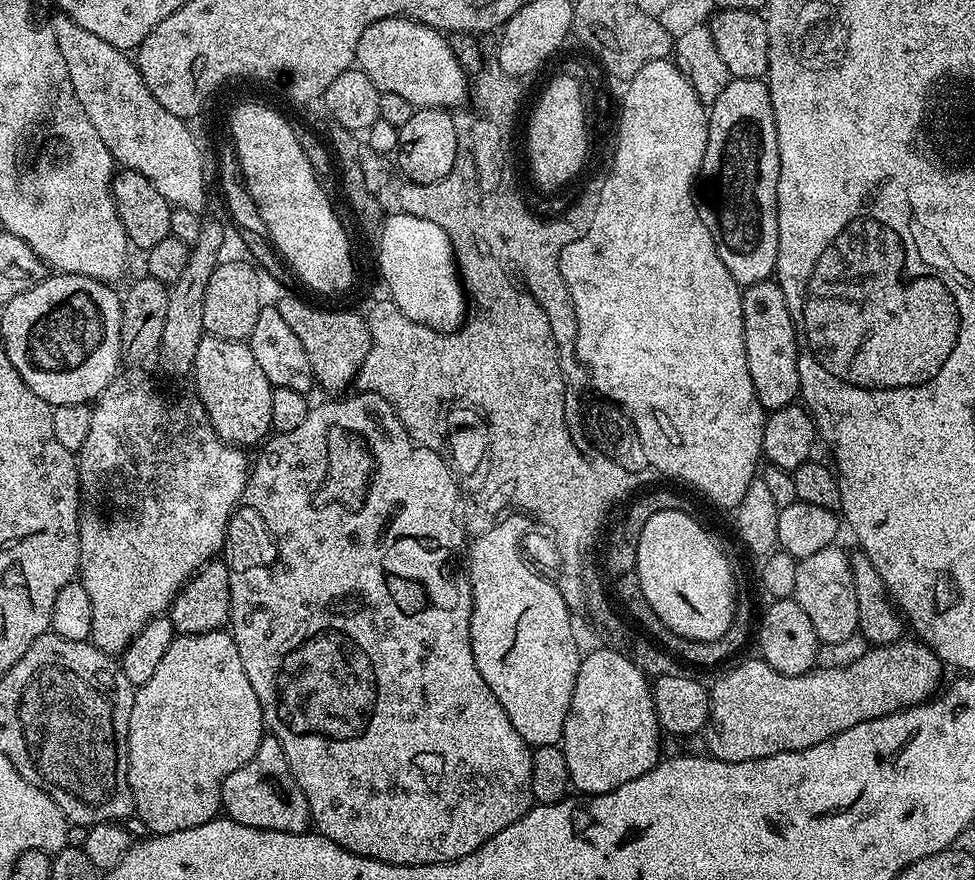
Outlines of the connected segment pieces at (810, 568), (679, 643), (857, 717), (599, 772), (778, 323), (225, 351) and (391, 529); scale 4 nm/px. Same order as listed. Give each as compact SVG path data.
M840 546L826 550L818 550L818 554L810 554L810 558L799 561L794 574L794 590L792 596L806 610L810 622L814 622L814 634L821 644L842 642L846 638L857 635L858 598L854 598L854 580L849 564L849 553L843 552Z
M636 572L628 573L626 577L628 588L624 588L620 592L620 600L624 603L624 608L641 624L643 631L649 637L655 638L660 647L671 652L673 656L679 658L685 665L697 664L700 668L712 668L715 664L720 664L723 660L728 660L747 640L750 640L750 628L748 632L748 623L753 623L754 612L752 616L752 604L744 598L737 599L736 612L732 615L730 626L726 630L726 634L722 634L722 638L714 638L713 640L687 640L681 636L676 636L667 626L658 618L658 614L654 614L654 610L650 606L650 602L646 602L646 594L642 594L642 586Z
M901 638L895 644L877 644L869 647L866 654L862 654L862 658L858 658L858 662L850 662L850 666L845 668L822 668L815 667L811 672L806 674L798 674L797 676L787 676L786 674L778 674L778 670L771 668L765 660L753 658L753 660L744 660L737 668L729 670L725 676L720 676L716 680L716 685L711 685L710 695L708 697L708 722L702 733L702 739L708 743L706 748L707 755L713 760L721 760L722 762L746 762L754 758L766 758L770 754L782 754L783 752L804 752L810 746L818 746L818 742L826 742L830 738L834 738L838 734L842 734L846 730L850 730L850 726L854 726L858 722L866 722L874 718L882 718L888 716L892 712L898 712L906 708L912 708L916 704L923 704L925 700L932 699L941 687L940 671L942 665L935 654L928 649L928 645L919 639Z
M598 649L587 653L580 661L562 737L571 787L575 791L577 788L580 794L601 796L618 786L626 786L626 782L634 782L634 778L649 772L661 759L660 736L662 729L656 720L650 680L642 669L614 650Z
M769 278L757 284L747 285L742 292L742 318L744 319L744 341L746 342L746 366L750 366L750 378L754 382L754 394L758 394L758 402L764 407L765 413L782 410L787 404L797 403L800 396L800 375L798 374L798 346L796 345L796 327L790 314L790 306L786 306L786 294L782 294L780 285L775 279Z
M205 334L198 342L198 354L194 354L190 376L196 379L194 392L200 405L206 410L216 433L228 444L248 450L251 444L260 446L269 439L273 431L270 418L273 387L245 341Z
M357 391L356 396L345 395L343 398L328 398L325 404L309 407L305 420L295 430L282 432L273 435L259 449L260 457L254 460L248 473L248 485L244 487L244 493L240 495L240 503L231 518L228 520L228 539L224 542L222 549L226 557L228 573L230 574L230 606L232 615L230 617L230 631L234 642L238 646L238 655L242 657L242 666L246 666L246 678L250 678L250 686L254 686L254 694L258 694L258 702L262 706L264 723L267 731L282 742L282 750L286 750L286 758L302 794L306 794L308 808L312 812L312 824L315 831L328 840L332 840L339 848L344 848L348 852L353 852L356 856L369 856L372 860L380 860L383 864L451 864L453 860L460 860L463 856L470 855L474 850L482 847L487 840L494 838L506 826L518 822L528 811L534 807L532 798L532 753L533 749L514 730L506 710L494 698L490 686L478 674L476 663L474 662L474 650L470 642L470 614L472 613L472 600L460 600L460 596L452 596L452 588L444 592L444 612L432 612L432 604L424 608L424 612L404 612L400 608L400 588L404 588L404 576L420 576L420 568L428 564L440 564L444 556L448 556L448 544L452 544L453 533L453 500L460 496L457 479L447 460L439 456L434 450L423 448L408 435L408 429L396 416L396 411L376 392Z

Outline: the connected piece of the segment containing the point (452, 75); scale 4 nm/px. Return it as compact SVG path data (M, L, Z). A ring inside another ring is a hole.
M391 16L366 26L362 38L358 38L355 63L380 93L399 94L412 104L413 109L452 110L463 105L470 92L469 77L455 57L449 37L428 24L419 24L405 16Z

